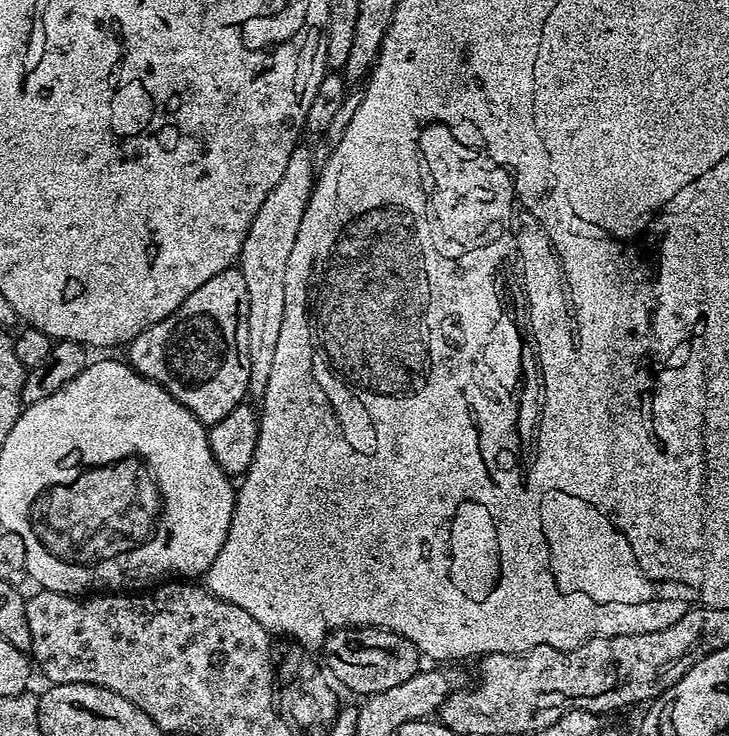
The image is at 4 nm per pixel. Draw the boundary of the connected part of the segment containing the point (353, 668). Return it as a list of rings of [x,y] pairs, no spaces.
[[[333,628],[324,640],[322,652],[328,655],[327,671],[333,677],[336,675],[350,691],[357,692],[360,698],[373,696],[382,690],[391,690],[394,686],[402,686],[402,682],[414,678],[422,668],[422,657],[414,642],[399,636],[397,632],[391,632],[389,628]]]

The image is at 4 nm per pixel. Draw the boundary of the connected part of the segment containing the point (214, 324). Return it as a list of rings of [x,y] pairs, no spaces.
[[[233,266],[224,272],[214,274],[206,286],[198,286],[174,314],[162,318],[162,322],[154,322],[142,334],[133,338],[127,345],[127,363],[139,376],[152,380],[162,386],[186,410],[193,412],[206,426],[222,422],[230,410],[245,403],[250,382],[250,353],[248,353],[248,331],[246,330],[246,314],[250,314],[250,294],[246,290],[246,278],[242,278],[239,267]]]

